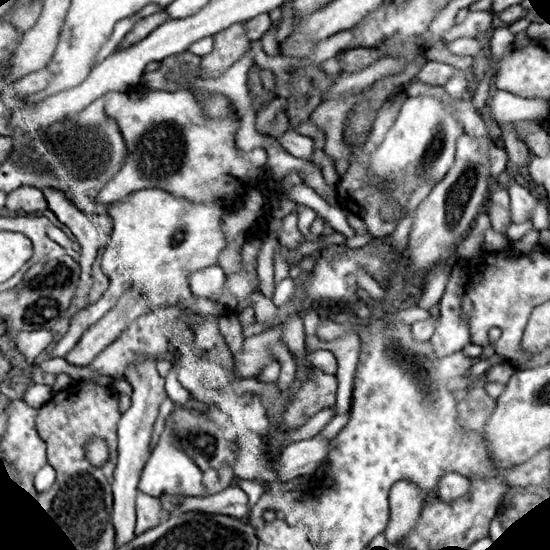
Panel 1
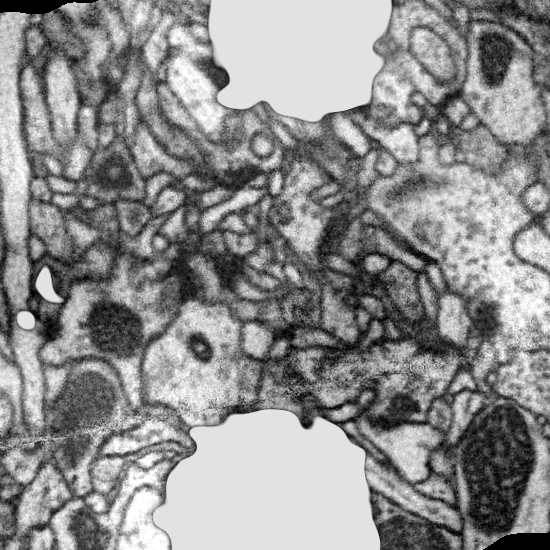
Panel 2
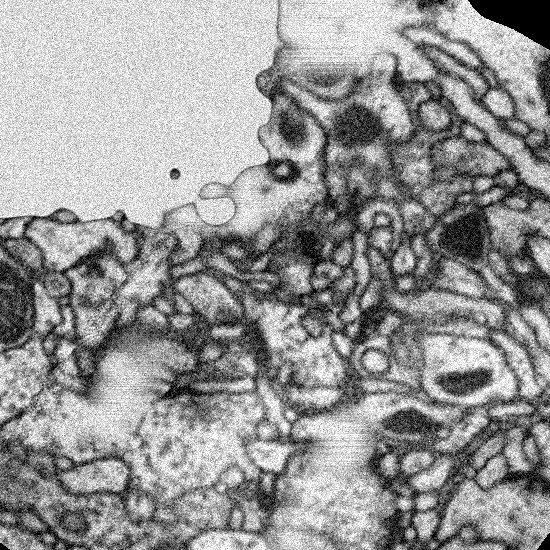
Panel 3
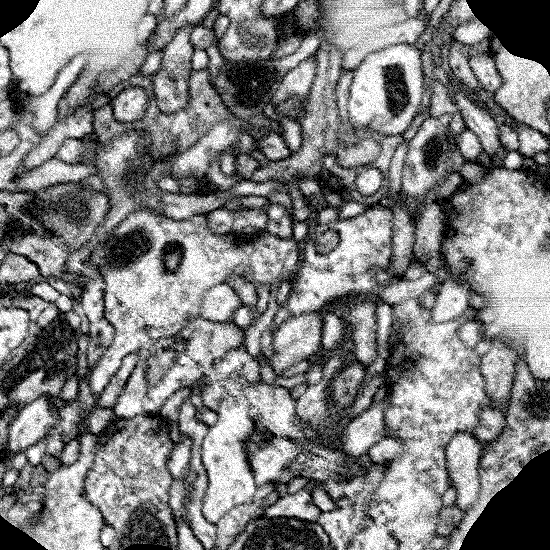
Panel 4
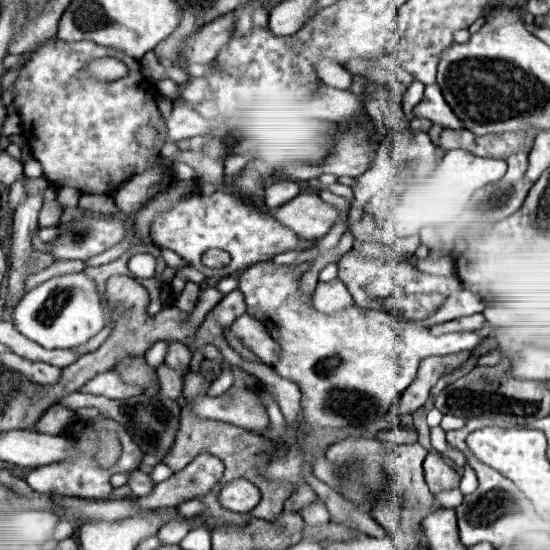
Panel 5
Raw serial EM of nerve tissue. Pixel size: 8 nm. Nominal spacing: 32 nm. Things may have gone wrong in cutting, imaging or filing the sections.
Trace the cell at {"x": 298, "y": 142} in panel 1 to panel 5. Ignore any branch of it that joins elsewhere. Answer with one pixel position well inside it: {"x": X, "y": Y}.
{"x": 179, "y": 355}

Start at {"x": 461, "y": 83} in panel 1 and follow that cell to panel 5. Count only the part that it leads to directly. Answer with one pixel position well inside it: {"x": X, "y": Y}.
{"x": 64, "y": 313}

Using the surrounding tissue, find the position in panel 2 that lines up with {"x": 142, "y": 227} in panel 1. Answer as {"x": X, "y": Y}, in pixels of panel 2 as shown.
{"x": 177, "y": 378}

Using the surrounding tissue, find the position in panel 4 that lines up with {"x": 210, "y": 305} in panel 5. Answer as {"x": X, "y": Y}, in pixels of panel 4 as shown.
{"x": 294, "y": 206}

